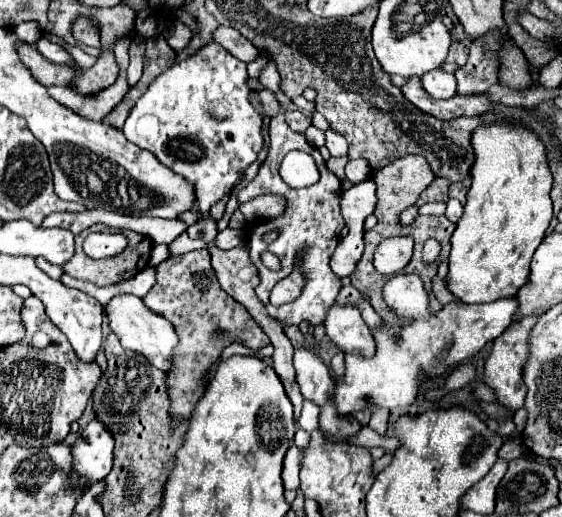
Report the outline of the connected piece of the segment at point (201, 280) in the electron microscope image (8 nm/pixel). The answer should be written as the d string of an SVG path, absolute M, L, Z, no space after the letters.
M208 249L174 255L160 263L156 267L156 285L144 297L144 303L162 317L166 317L174 325L178 335L178 345L172 351L172 365L166 371L166 385L174 421L190 417L194 405L204 393L204 375L218 361L226 345L242 343L250 349L262 349L270 343L270 339L252 321L246 309L220 287L216 273L210 265Z

